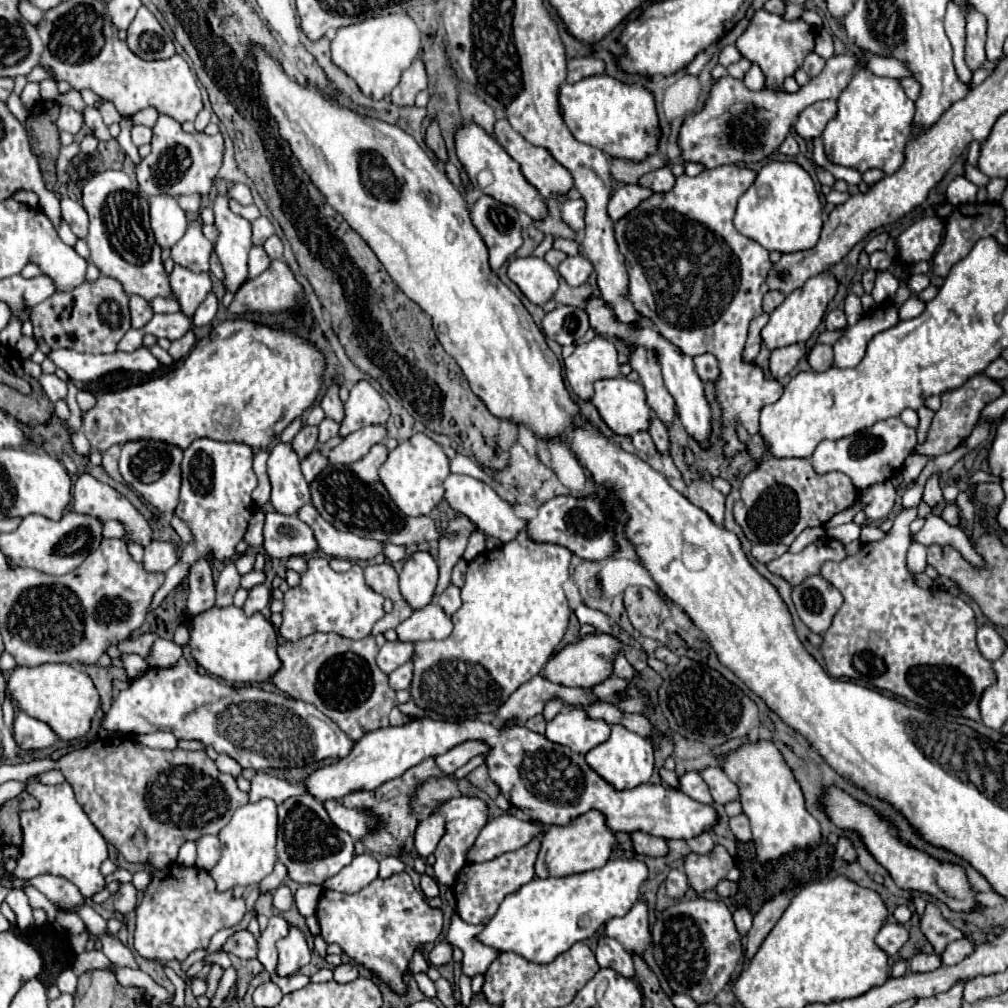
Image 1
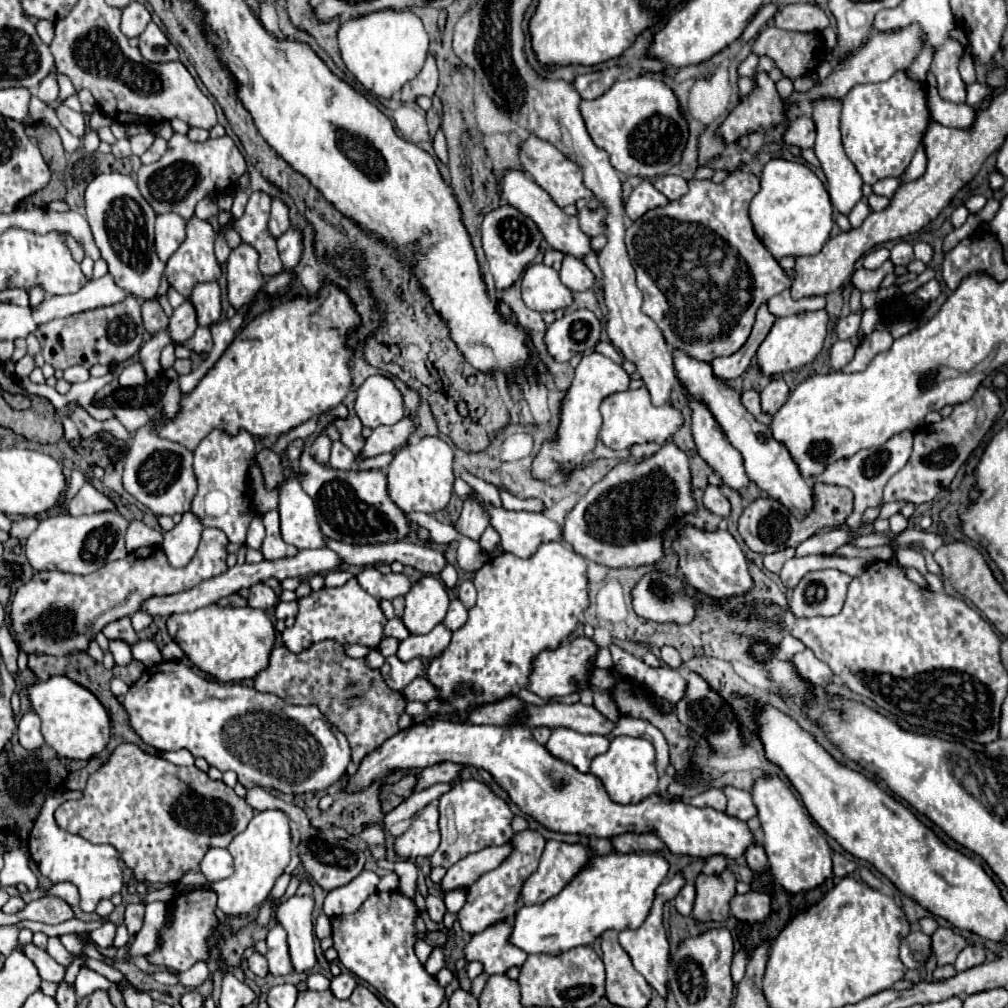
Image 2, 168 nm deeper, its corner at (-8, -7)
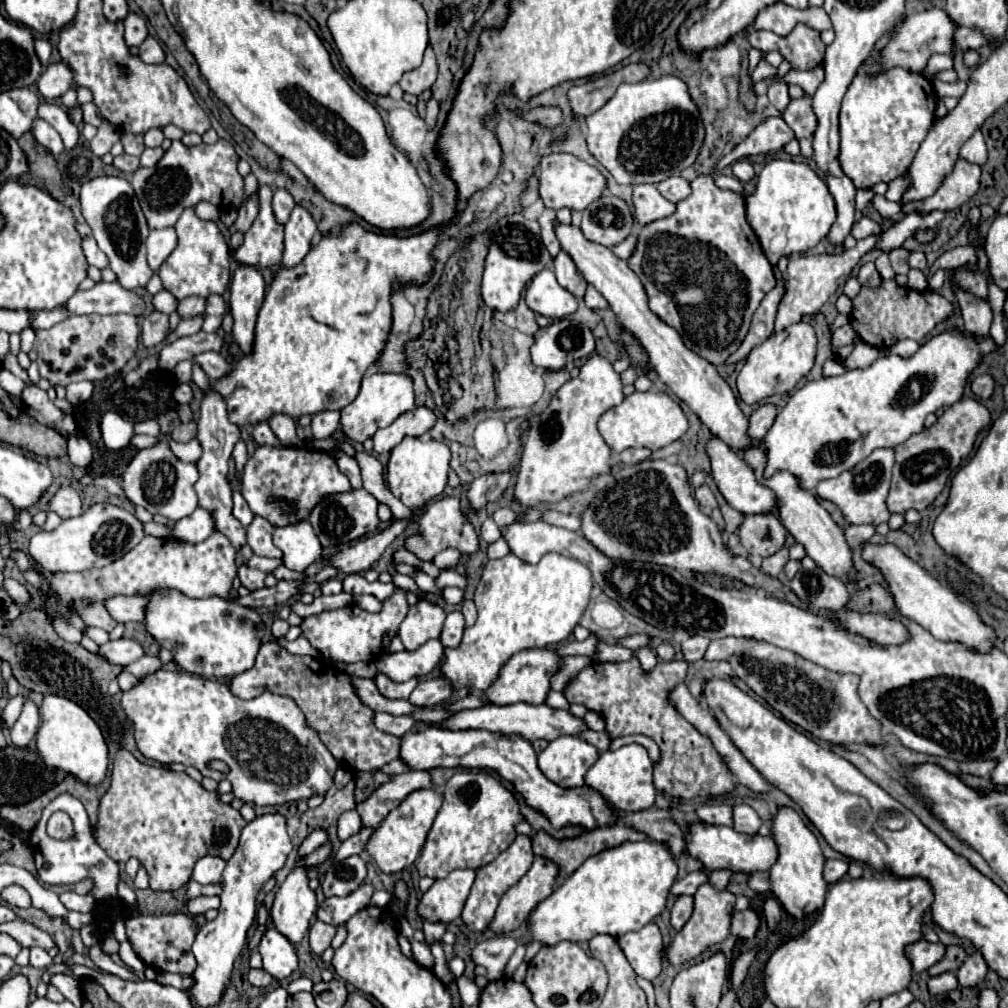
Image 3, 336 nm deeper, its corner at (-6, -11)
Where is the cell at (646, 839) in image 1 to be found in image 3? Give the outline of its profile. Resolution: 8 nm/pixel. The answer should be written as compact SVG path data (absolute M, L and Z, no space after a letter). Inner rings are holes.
M614 824L608 828L596 828L590 832L584 832L580 838L574 840L554 840L552 836L538 832L532 838L532 848L536 856L546 856L554 860L560 866L560 874L568 876L572 874L586 858L620 846L624 842L634 842L634 840L648 840L646 834L640 834L638 830L632 830L632 826L624 824Z

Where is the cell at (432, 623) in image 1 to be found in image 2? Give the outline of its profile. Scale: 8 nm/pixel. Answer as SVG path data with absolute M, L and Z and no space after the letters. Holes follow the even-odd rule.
M438 624L432 632L424 634L424 636L408 636L406 640L400 642L396 656L402 662L408 662L412 658L436 658L438 654L442 654L442 650L450 644L452 632L448 628L444 628L442 624Z

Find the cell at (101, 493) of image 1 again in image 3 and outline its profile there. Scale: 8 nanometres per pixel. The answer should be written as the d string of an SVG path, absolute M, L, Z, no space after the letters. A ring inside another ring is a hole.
M66 486L66 488L60 488L56 492L56 496L50 500L50 510L54 510L60 518L72 518L72 516L80 516L84 510L82 510L82 498L80 494Z

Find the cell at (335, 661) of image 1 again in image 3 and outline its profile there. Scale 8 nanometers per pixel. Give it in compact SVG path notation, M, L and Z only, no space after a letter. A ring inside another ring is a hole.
M266 642L260 646L256 666L244 674L234 676L230 690L244 700L256 698L262 692L292 698L304 712L308 726L320 734L320 740L328 746L344 770L372 772L398 758L400 738L376 728L374 710L364 706L356 694L352 676L342 674L340 670L334 670L330 664L324 664L312 656L296 656L276 642Z

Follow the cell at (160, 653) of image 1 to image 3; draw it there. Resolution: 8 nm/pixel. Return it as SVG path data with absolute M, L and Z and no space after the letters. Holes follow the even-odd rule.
M120 638L120 640L114 640L114 642L100 646L100 656L108 658L112 664L128 666L144 656L144 648L136 640Z

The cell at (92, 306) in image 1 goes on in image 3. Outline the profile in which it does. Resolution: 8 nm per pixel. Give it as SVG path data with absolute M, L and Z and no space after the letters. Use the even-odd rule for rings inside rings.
M134 314L112 316L70 316L48 330L36 330L34 348L38 352L40 376L48 378L52 386L72 384L80 380L102 380L120 372L138 350L140 326Z

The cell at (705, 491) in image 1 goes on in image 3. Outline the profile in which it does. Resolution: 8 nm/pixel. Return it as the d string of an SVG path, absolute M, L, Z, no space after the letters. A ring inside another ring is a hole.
M704 484L704 486L700 486L700 488L696 488L696 500L698 500L698 502L700 502L700 506L702 506L702 508L706 508L706 510L718 508L716 498L714 498L712 490L710 490L706 484Z

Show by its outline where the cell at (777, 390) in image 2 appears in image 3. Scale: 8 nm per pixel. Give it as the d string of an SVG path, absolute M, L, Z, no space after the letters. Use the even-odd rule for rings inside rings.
M770 402L760 404L758 408L754 408L752 416L750 416L750 428L748 434L752 438L764 438L764 434L770 430L772 422L776 418L776 406Z

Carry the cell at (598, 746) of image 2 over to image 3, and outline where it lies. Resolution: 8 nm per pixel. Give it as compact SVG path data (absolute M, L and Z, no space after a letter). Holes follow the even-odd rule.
M564 736L548 742L538 756L538 766L552 782L564 788L584 786L586 770L600 758L596 746L578 736Z

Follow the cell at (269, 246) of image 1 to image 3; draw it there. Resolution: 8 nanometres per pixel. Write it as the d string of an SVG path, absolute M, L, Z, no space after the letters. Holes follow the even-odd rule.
M302 206L292 210L290 220L284 226L284 252L282 252L282 266L292 268L304 260L310 250L312 238L316 234L316 222Z

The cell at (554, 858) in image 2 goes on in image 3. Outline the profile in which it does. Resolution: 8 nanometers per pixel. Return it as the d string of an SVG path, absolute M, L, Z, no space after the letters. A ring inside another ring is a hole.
M538 856L528 874L502 896L490 928L498 934L516 930L522 922L526 922L532 908L554 892L558 880L560 866L546 856Z

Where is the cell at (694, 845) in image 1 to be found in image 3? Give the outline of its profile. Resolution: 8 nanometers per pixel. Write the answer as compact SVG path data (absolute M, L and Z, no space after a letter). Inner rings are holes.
M712 870L710 876L708 876L708 882L716 888L716 890L724 890L730 882L730 876L732 872L730 870Z

